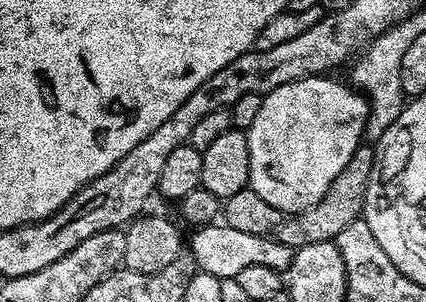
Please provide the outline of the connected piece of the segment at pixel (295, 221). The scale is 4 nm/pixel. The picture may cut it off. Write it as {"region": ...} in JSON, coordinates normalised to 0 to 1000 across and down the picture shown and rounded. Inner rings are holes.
{"region":[[[852,474],[824,513],[824,540],[805,553],[786,579],[786,606],[768,619],[768,646],[749,659],[730,685],[721,685],[707,705],[671,715],[646,762],[646,781],[655,805],[674,805],[695,831],[702,818],[721,818],[721,805],[768,805],[789,798],[796,765],[805,765],[822,738],[833,738],[850,715],[857,689],[857,649],[862,646],[862,606],[871,593],[871,553],[876,550],[878,483]]]}

